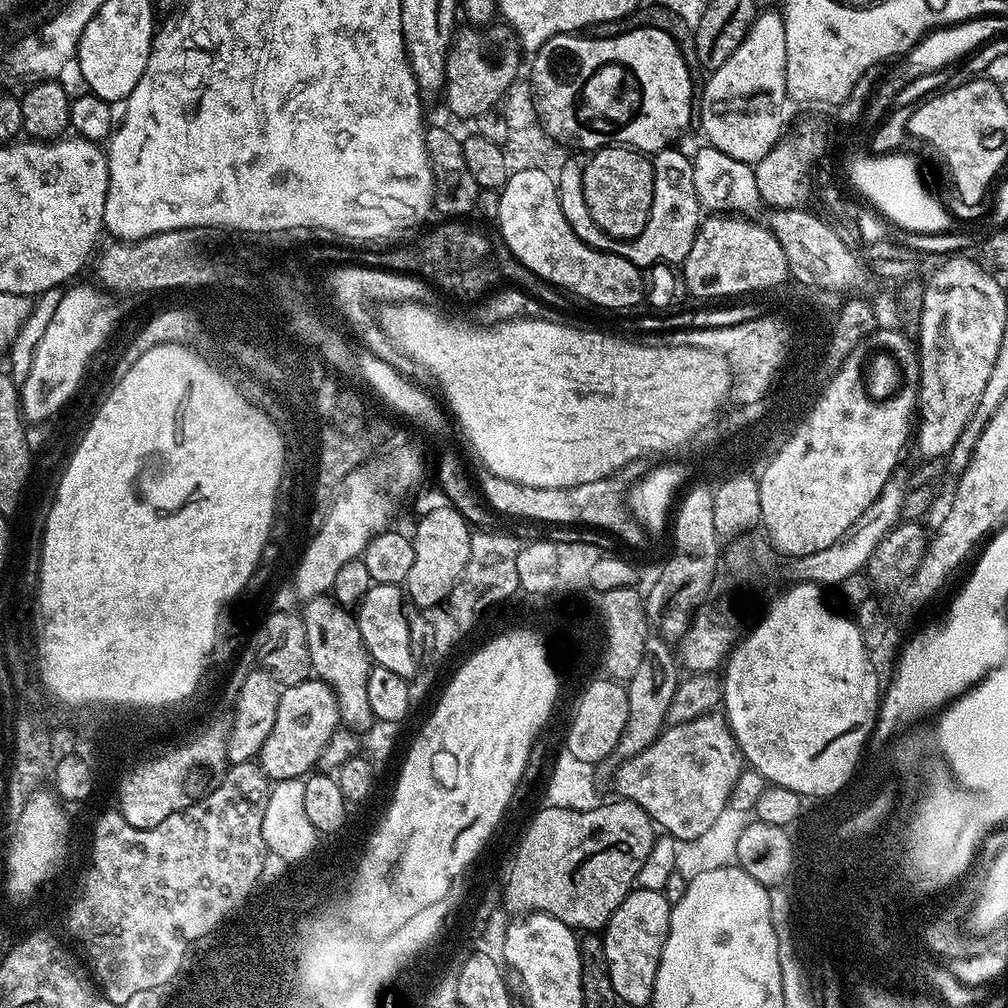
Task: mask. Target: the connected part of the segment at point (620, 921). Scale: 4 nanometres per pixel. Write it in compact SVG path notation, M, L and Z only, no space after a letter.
M637 887L629 892L623 902L614 910L602 929L604 955L608 966L610 982L617 997L628 1004L647 1005L652 998L654 978L660 965L662 946L668 937L668 923L672 917L672 905L663 891L655 892L649 888Z

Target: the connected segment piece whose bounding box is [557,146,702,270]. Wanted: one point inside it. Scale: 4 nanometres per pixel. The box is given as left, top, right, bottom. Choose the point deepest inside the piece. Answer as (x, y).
(675, 216)

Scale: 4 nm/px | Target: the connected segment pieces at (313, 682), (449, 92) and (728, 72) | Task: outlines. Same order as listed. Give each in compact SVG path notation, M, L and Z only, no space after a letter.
M309 678L302 681L300 688L296 687L292 691L280 694L280 709L276 715L274 730L270 730L270 738L262 742L258 757L258 763L264 775L272 782L286 778L307 777L319 765L322 750L326 750L330 738L341 724L340 707L336 701L336 695L332 692L330 685L319 678Z
M503 22L489 26L461 27L448 51L442 97L456 116L475 118L495 109L503 101L508 87L521 75L522 49L516 33Z
M761 11L755 22L750 26L746 38L703 81L704 93L699 93L699 125L703 128L704 136L711 147L722 150L722 154L730 154L730 158L738 158L738 162L746 162L755 166L766 158L782 137L780 127L784 124L784 100L789 99L786 90L786 26L784 17L779 11Z

